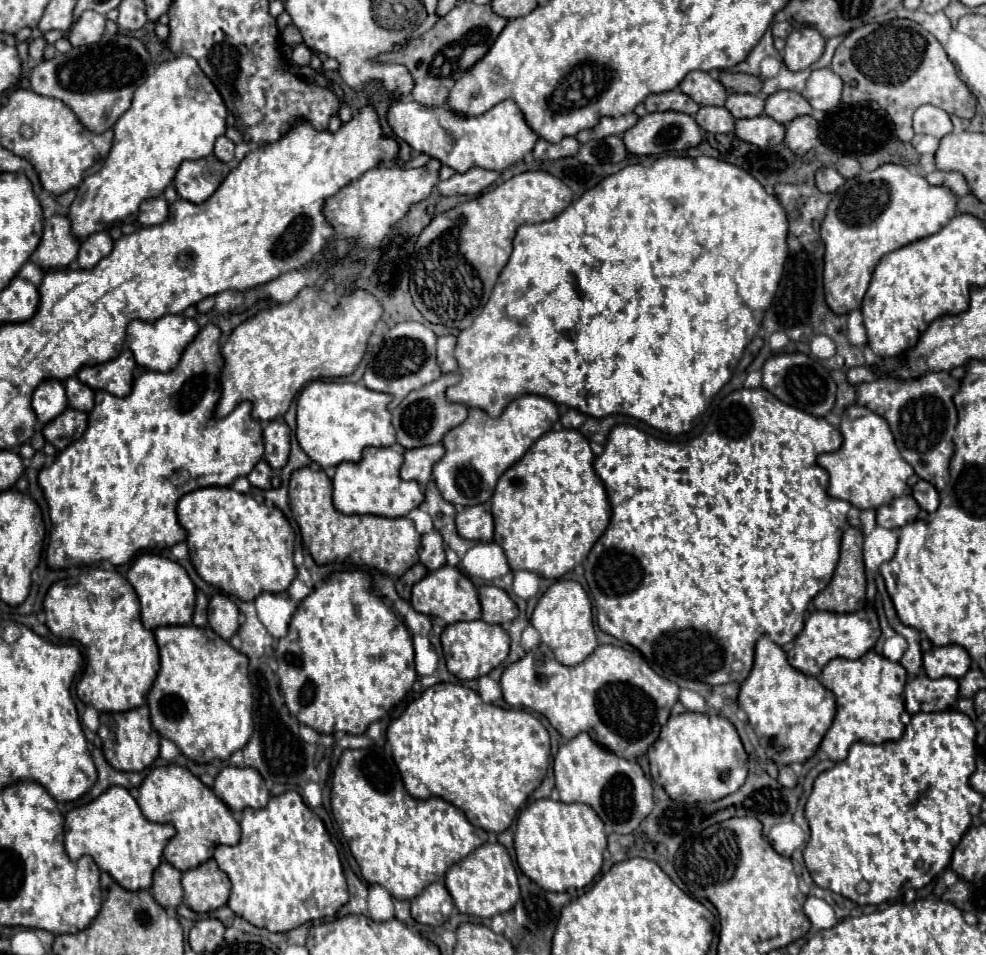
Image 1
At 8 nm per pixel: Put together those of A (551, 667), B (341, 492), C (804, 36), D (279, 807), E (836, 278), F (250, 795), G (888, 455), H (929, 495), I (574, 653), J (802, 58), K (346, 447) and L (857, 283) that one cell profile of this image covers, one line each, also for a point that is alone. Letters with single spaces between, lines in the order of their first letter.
A
B
C J
D
E L
F
G
H
I
K

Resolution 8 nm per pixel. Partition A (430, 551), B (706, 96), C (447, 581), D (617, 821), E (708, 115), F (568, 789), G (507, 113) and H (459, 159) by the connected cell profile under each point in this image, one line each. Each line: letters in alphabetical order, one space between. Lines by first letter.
A
B
C
D F
E
G H

